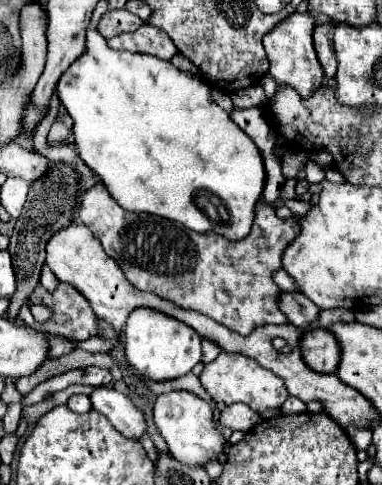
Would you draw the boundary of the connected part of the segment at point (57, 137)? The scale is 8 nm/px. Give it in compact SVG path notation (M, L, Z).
M60 104L60 112L57 118L55 118L49 131L49 134L47 136L47 142L49 144L55 144L58 142L68 141L71 139L72 131L66 128L62 122L62 118L66 114L68 114L67 110L62 104Z

